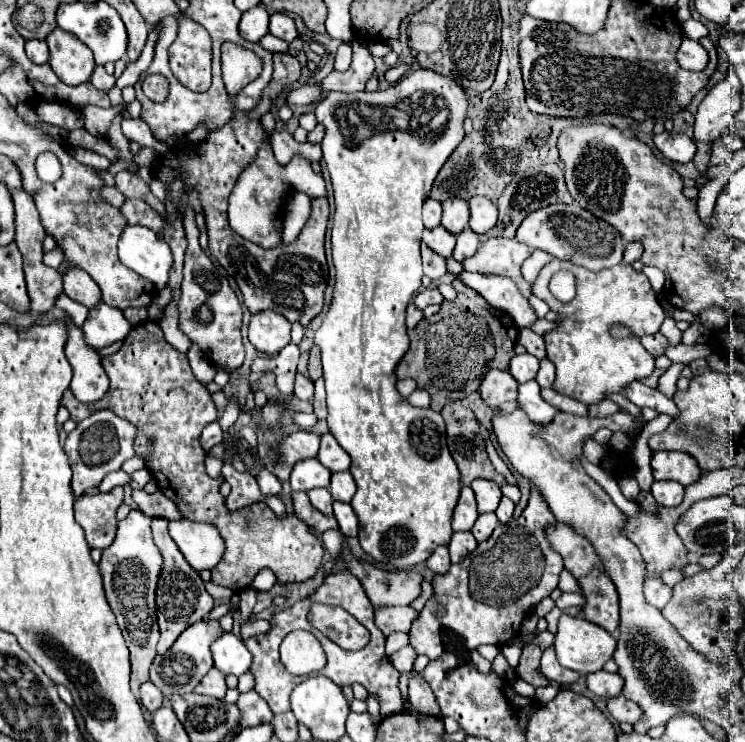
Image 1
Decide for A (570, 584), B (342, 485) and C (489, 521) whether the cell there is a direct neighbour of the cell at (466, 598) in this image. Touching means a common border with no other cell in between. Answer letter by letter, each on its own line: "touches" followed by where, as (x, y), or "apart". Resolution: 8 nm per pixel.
A: touches (559, 577)
B: apart
C: touches (490, 535)

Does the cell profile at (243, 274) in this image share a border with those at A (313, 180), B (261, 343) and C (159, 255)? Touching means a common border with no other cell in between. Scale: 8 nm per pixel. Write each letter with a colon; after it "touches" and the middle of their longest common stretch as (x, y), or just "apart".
A: touches (228, 207)
B: touches (276, 312)
C: apart

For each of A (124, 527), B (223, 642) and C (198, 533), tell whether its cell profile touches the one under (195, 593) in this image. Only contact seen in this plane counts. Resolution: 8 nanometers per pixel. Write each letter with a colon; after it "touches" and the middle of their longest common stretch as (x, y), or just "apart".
A: touches (157, 583)
B: apart
C: touches (179, 550)

